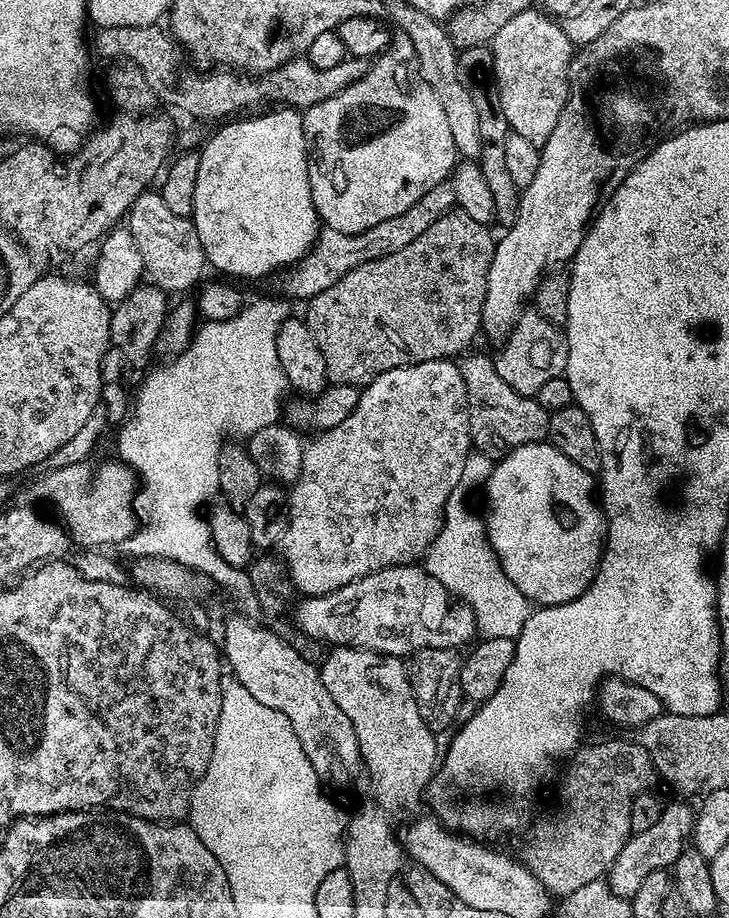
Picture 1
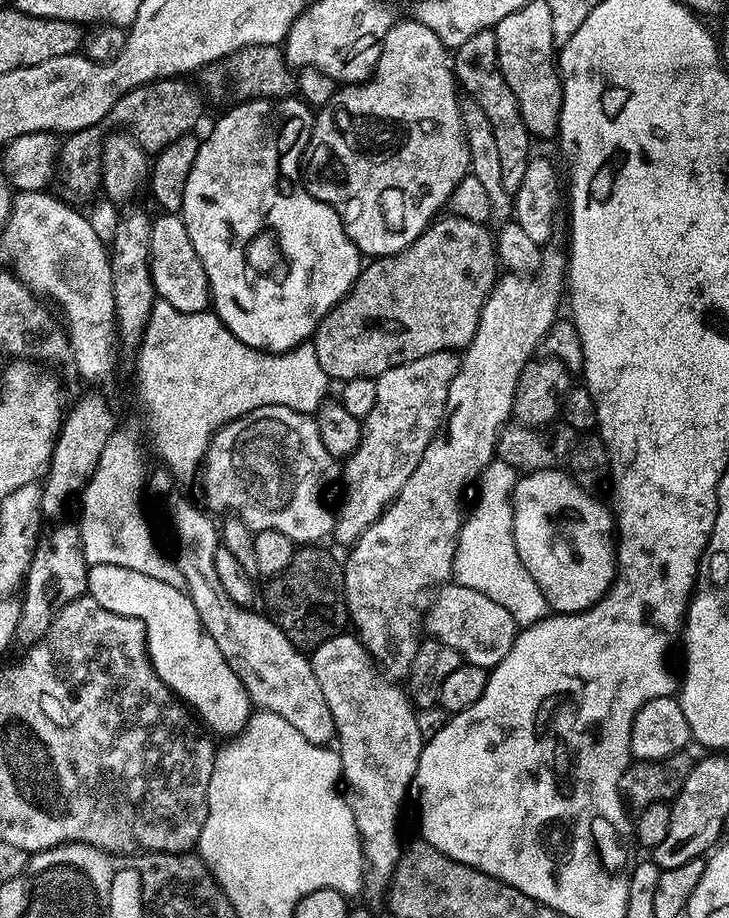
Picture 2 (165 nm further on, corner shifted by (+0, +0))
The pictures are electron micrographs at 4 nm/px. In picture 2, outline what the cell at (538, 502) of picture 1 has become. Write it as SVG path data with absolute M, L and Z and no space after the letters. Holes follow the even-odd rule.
M559 467L539 468L537 472L529 472L521 475L517 479L514 490L512 491L512 533L514 534L514 542L518 550L518 558L522 558L522 566L526 566L526 570L530 574L530 578L534 578L534 582L538 586L538 590L542 590L542 594L546 598L549 609L553 613L563 614L566 612L584 612L587 608L591 608L593 604L597 604L606 593L608 587L612 584L613 577L616 576L616 542L614 539L614 517L607 507L604 508L595 500L591 491L579 488L576 481L572 479L567 471L561 470Z

